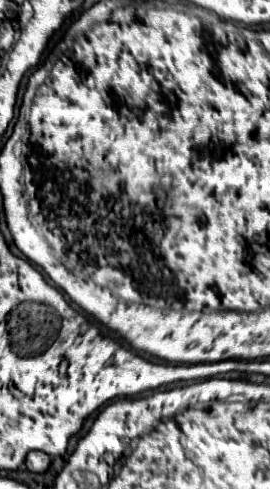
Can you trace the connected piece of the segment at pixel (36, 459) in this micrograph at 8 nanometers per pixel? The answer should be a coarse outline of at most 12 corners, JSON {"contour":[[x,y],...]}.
{"contour":[[30,451],[26,467],[34,473],[44,473],[50,467],[50,455]]}

